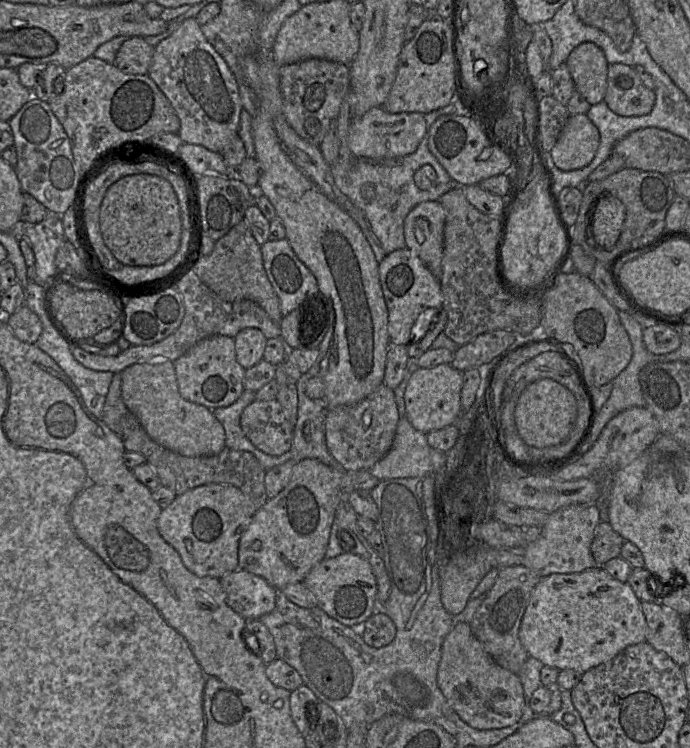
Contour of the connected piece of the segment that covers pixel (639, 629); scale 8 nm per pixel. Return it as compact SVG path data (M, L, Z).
M596 566L578 573L554 573L540 578L522 617L519 639L528 655L546 666L587 672L614 658L626 647L646 641L646 633L641 601L631 586L611 577L602 566Z

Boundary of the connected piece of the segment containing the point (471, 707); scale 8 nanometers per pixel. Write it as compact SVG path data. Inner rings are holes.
M470 623L455 624L445 637L437 684L450 707L475 729L505 728L517 723L522 716L525 696L519 676L493 661L474 635Z

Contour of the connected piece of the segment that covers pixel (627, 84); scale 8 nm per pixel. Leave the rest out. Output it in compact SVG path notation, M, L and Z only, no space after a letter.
M623 63L609 64L604 101L621 116L643 116L651 112L655 93L641 81L634 68Z

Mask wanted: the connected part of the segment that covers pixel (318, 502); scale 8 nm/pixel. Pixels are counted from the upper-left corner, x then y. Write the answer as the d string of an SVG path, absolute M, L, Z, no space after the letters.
M299 458L289 483L259 508L239 542L239 568L265 579L275 589L303 582L323 559L337 509L357 490L371 491L380 480L369 470L349 471L313 458Z

